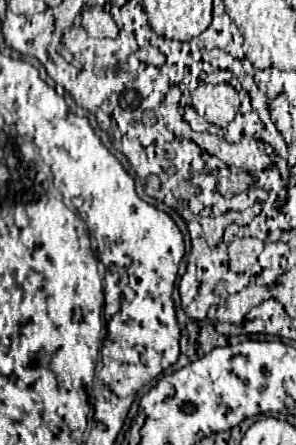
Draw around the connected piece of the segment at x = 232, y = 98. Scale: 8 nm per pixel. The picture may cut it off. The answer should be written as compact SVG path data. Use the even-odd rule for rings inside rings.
M229 84L198 86L191 97L196 112L219 128L228 126L240 108L238 94Z

